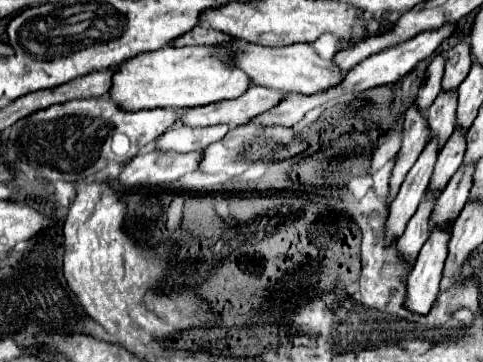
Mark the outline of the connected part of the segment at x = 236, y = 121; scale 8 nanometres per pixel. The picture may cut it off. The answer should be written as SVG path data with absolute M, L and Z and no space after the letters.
M249 86L247 92L233 100L221 100L197 108L185 108L181 114L181 122L185 126L213 126L213 124L229 124L241 126L251 122L251 118L261 112L277 106L281 102L281 94L263 86Z

